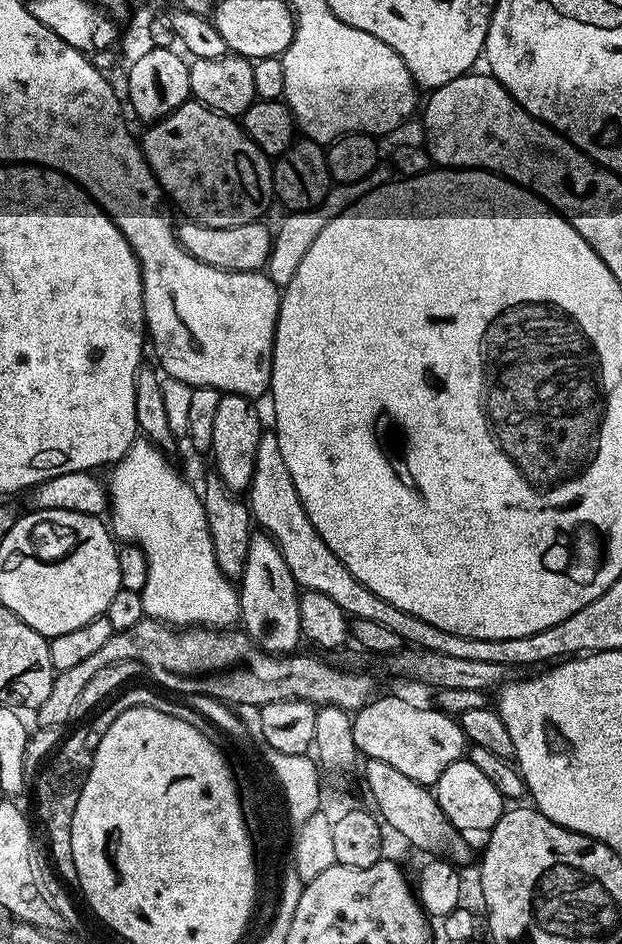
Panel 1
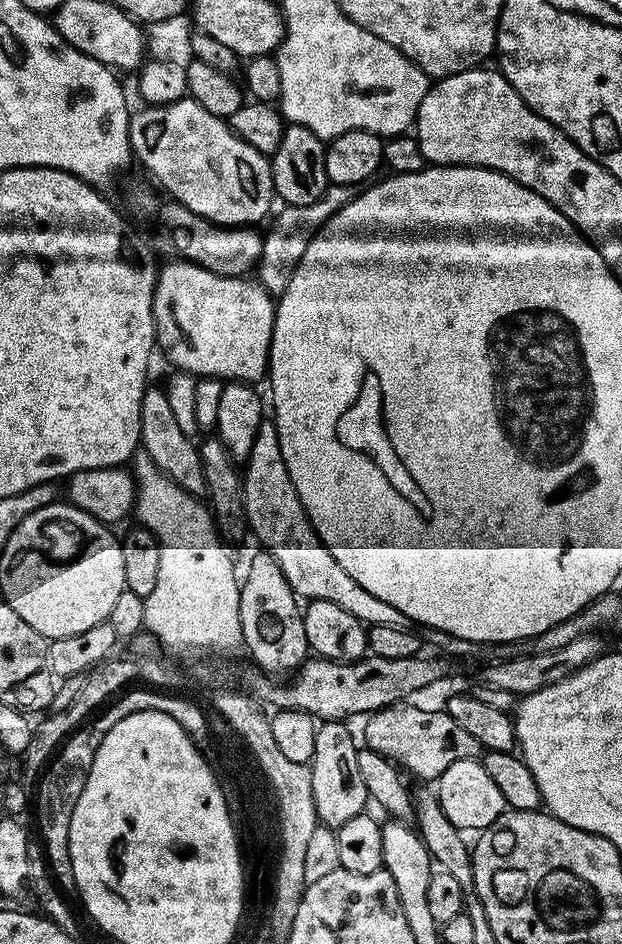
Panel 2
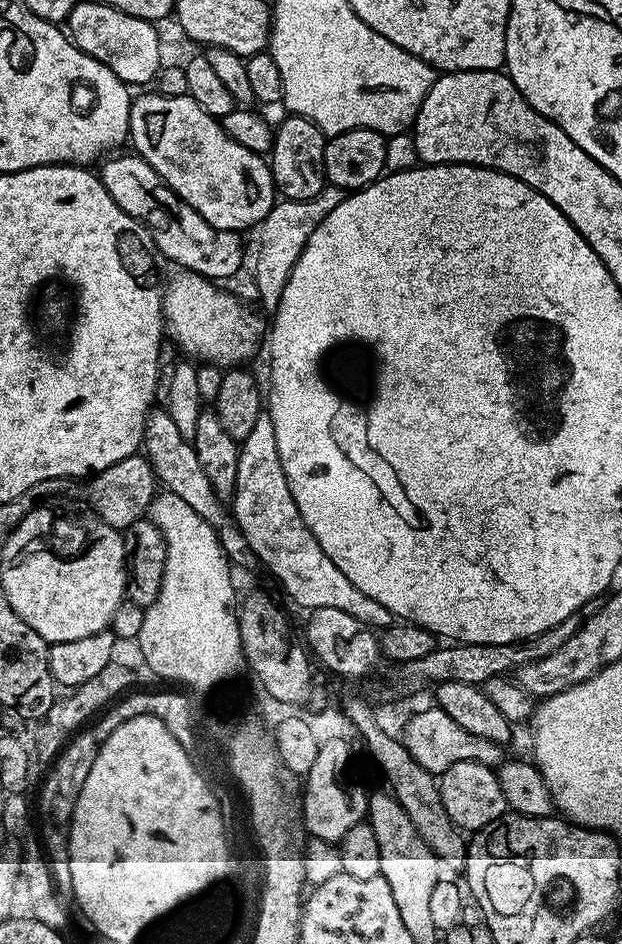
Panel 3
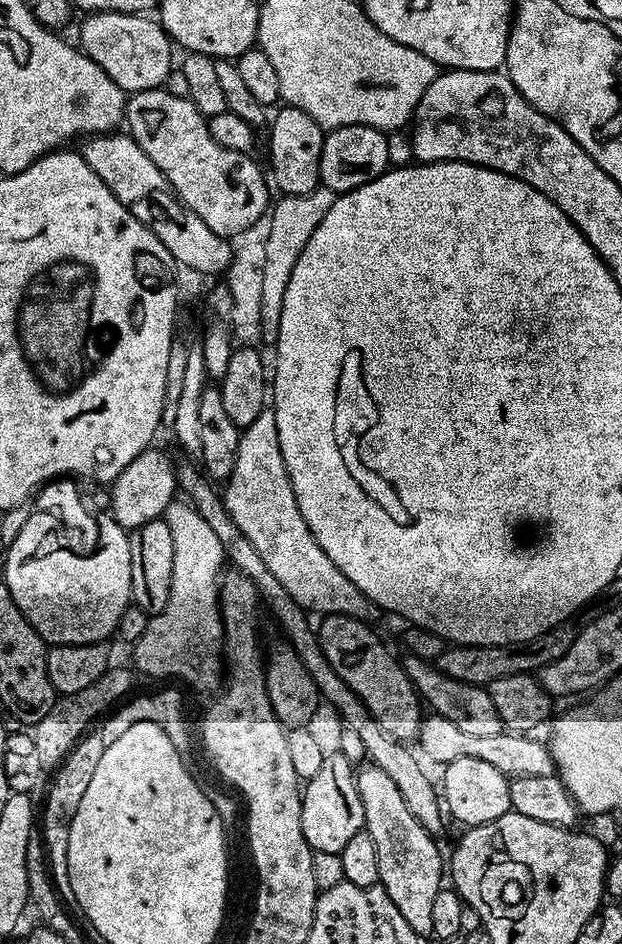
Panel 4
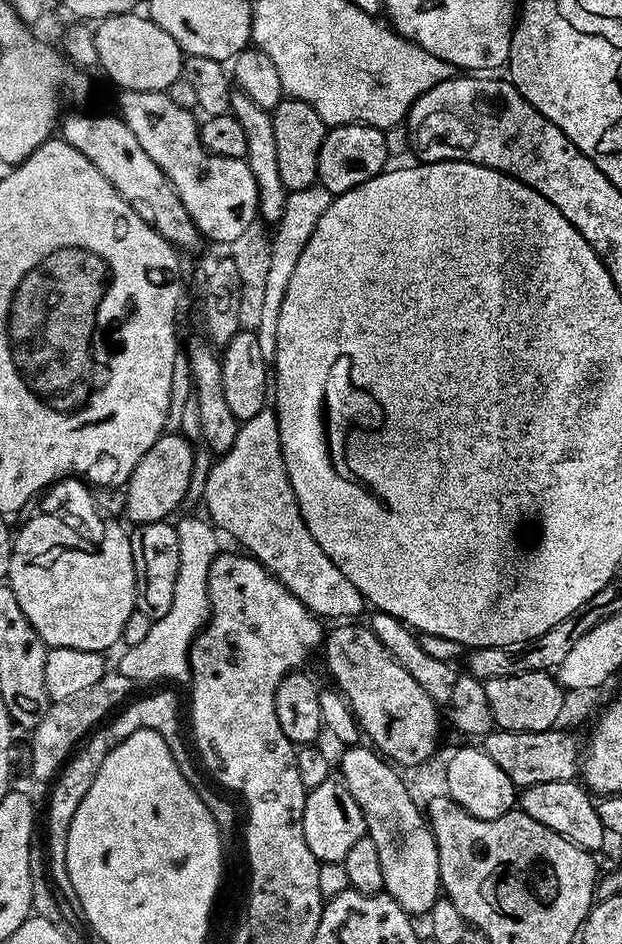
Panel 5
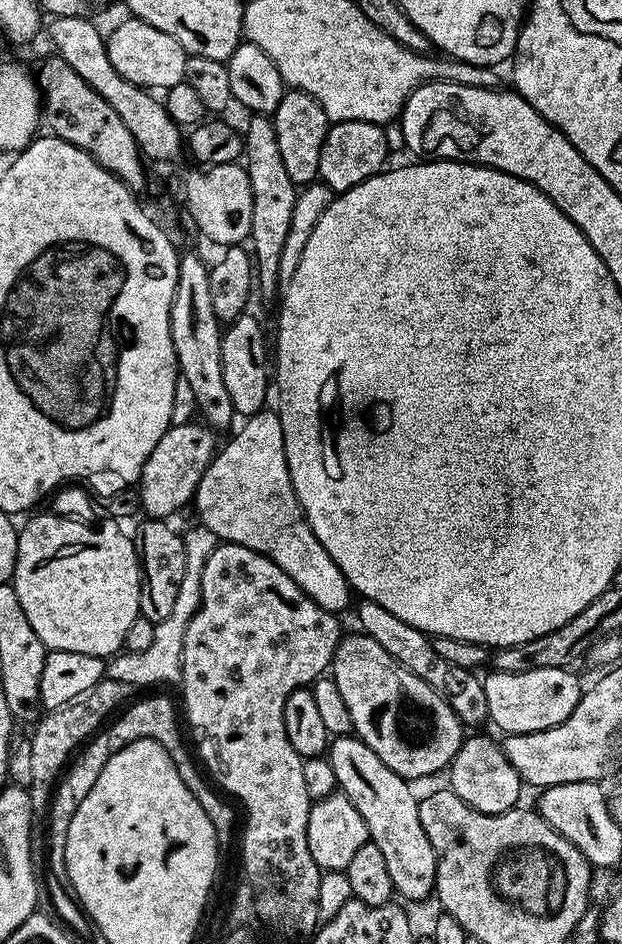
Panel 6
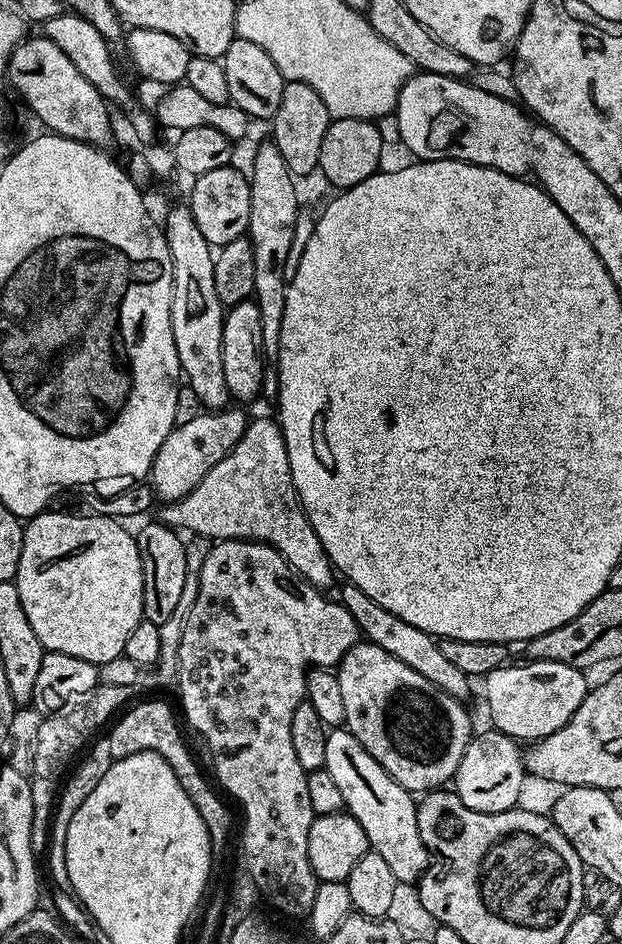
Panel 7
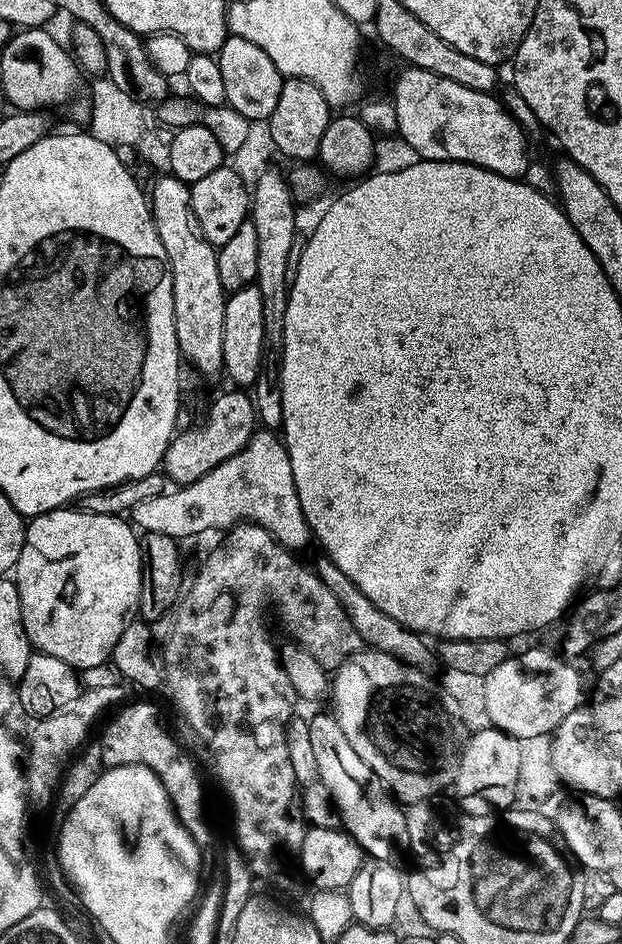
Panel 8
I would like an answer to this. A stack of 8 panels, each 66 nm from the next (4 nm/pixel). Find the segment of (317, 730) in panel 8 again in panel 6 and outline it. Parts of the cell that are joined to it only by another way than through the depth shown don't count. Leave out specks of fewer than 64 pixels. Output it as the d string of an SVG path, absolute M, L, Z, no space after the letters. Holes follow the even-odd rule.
M355 735L335 737L326 755L330 766L334 766L337 789L354 802L354 810L358 810L366 822L371 843L376 844L378 850L382 850L382 858L386 858L386 870L390 870L395 895L408 900L431 897L436 887L436 855L418 818L420 806L418 796L412 793L413 785L394 774L394 770Z

